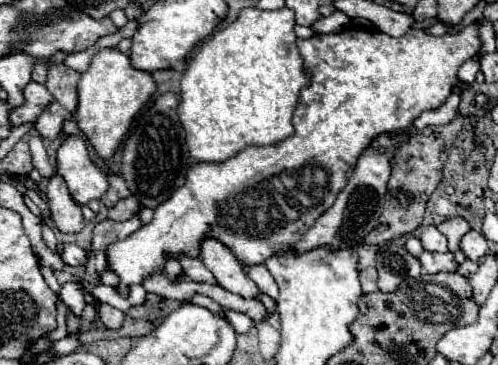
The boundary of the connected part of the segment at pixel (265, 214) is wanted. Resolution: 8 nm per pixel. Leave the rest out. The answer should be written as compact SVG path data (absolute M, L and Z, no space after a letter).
M470 23L460 33L446 33L442 37L432 37L422 29L410 29L402 37L390 37L372 29L352 27L342 33L298 39L296 45L304 63L312 67L312 83L300 91L294 109L294 135L276 145L250 145L222 163L194 163L186 173L186 183L154 209L154 217L148 225L142 225L136 233L110 245L108 265L120 277L120 295L128 295L130 283L142 283L146 275L162 271L166 261L164 251L176 257L180 253L196 257L198 245L206 235L228 245L244 265L260 265L274 253L290 249L334 203L338 191L354 171L358 155L376 135L386 131L404 133L420 113L438 109L448 99L452 87L458 83L456 73L460 65L476 55L480 39L478 23Z

